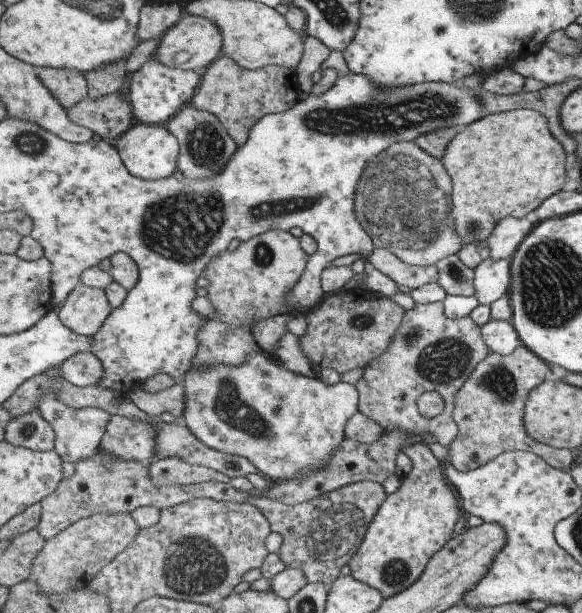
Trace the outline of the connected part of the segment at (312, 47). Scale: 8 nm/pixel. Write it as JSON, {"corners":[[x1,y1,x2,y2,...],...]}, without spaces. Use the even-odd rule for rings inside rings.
{"corners":[[305,35,305,50,299,65,299,82,302,91,310,95,315,83,312,83,312,75,324,65,324,61,330,57,330,48,317,37]]}

